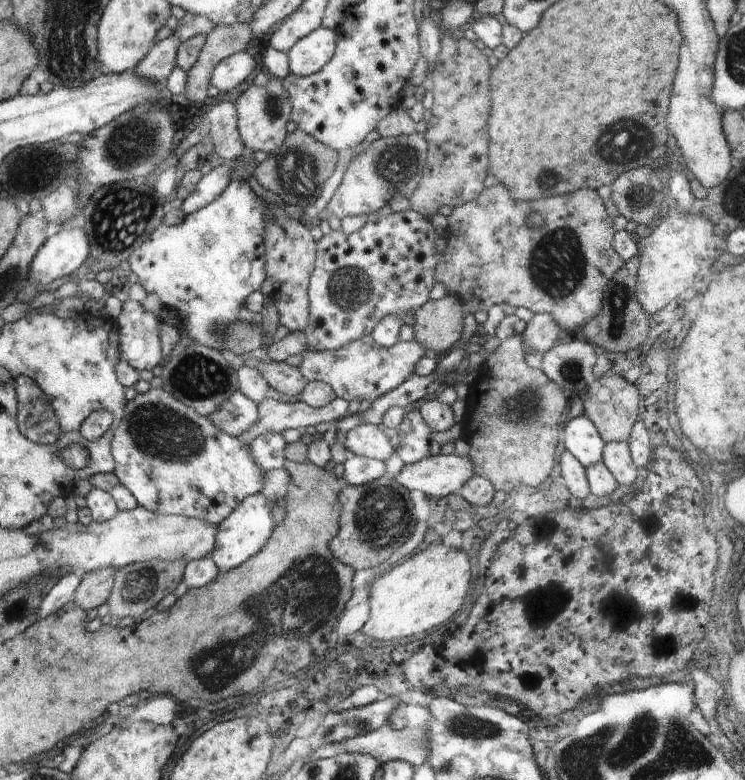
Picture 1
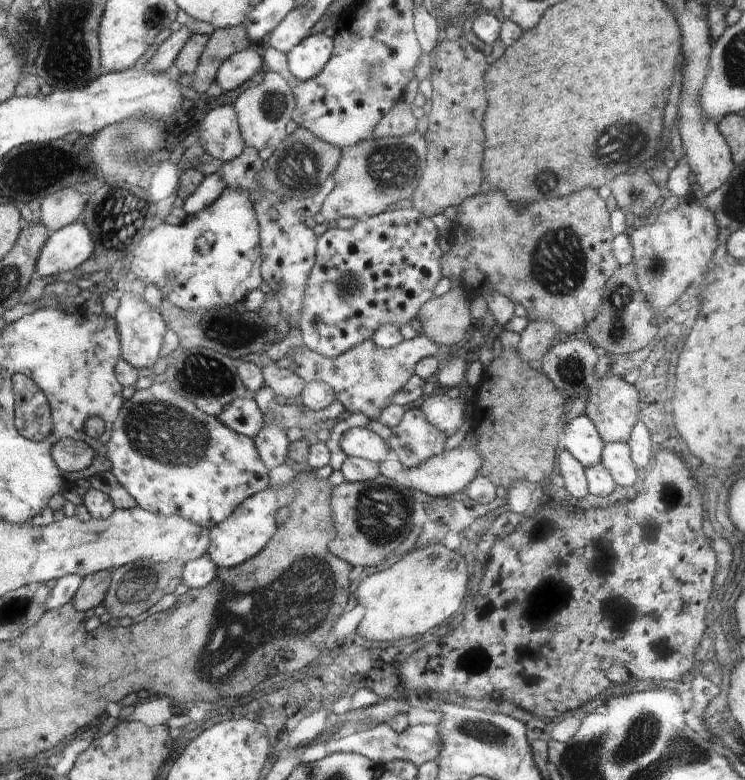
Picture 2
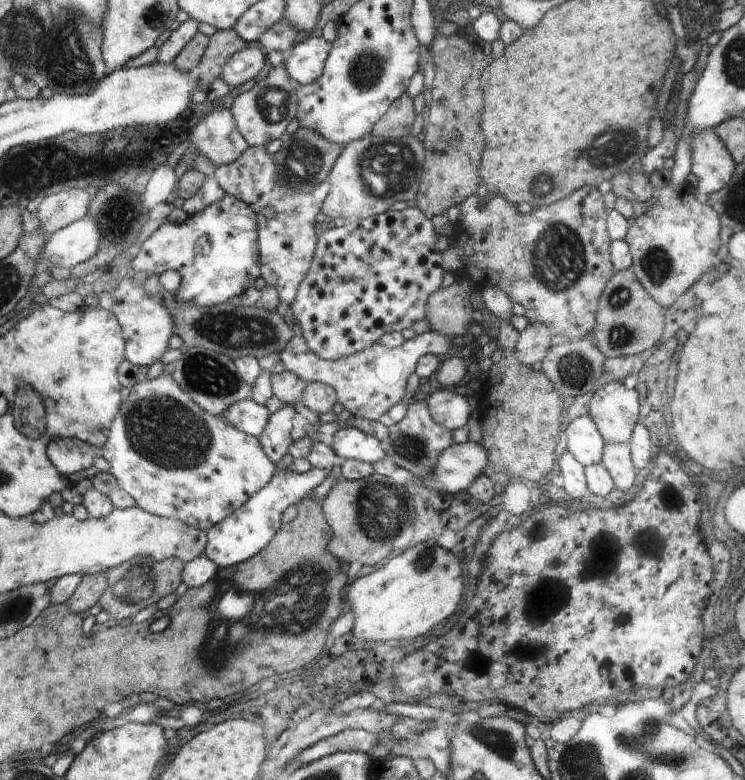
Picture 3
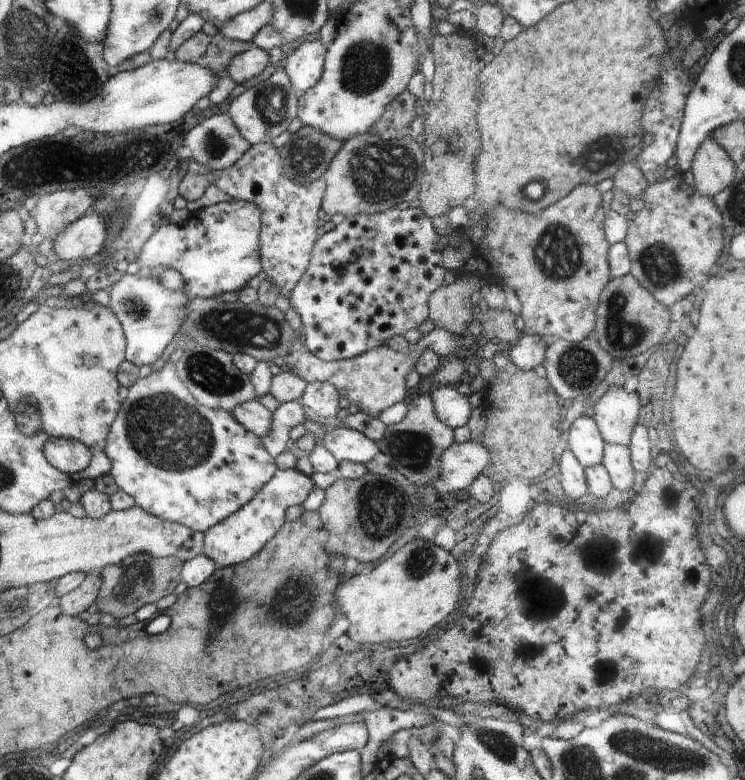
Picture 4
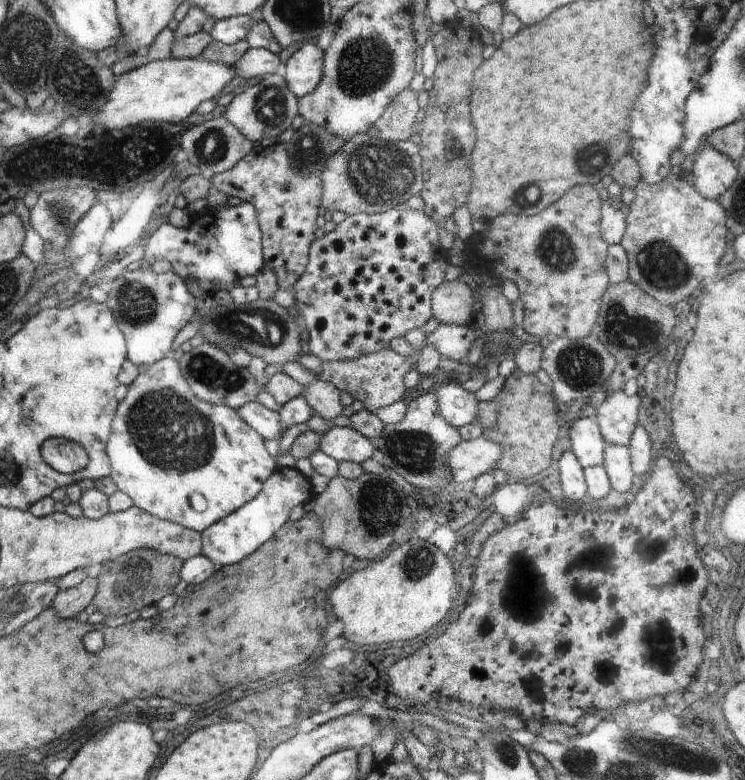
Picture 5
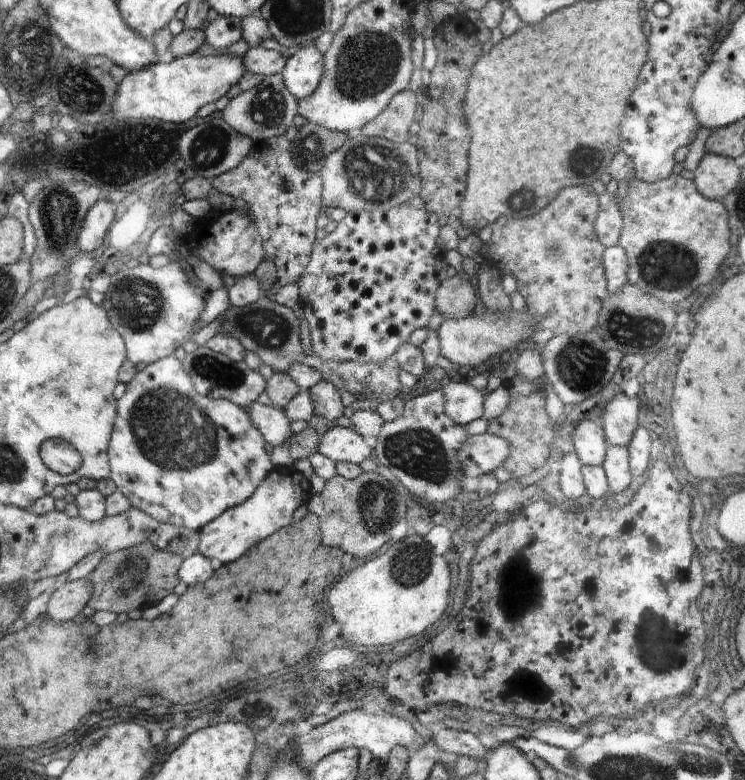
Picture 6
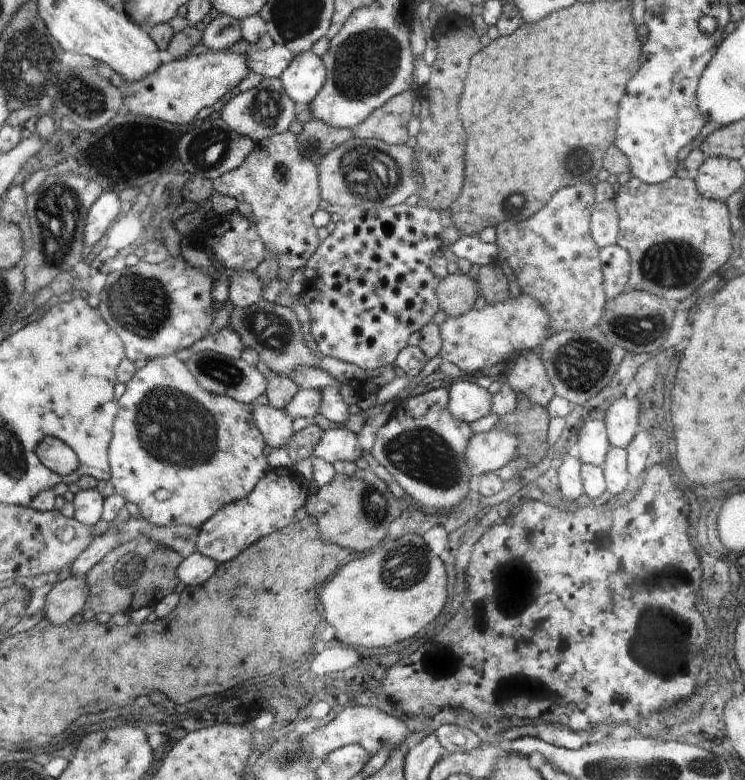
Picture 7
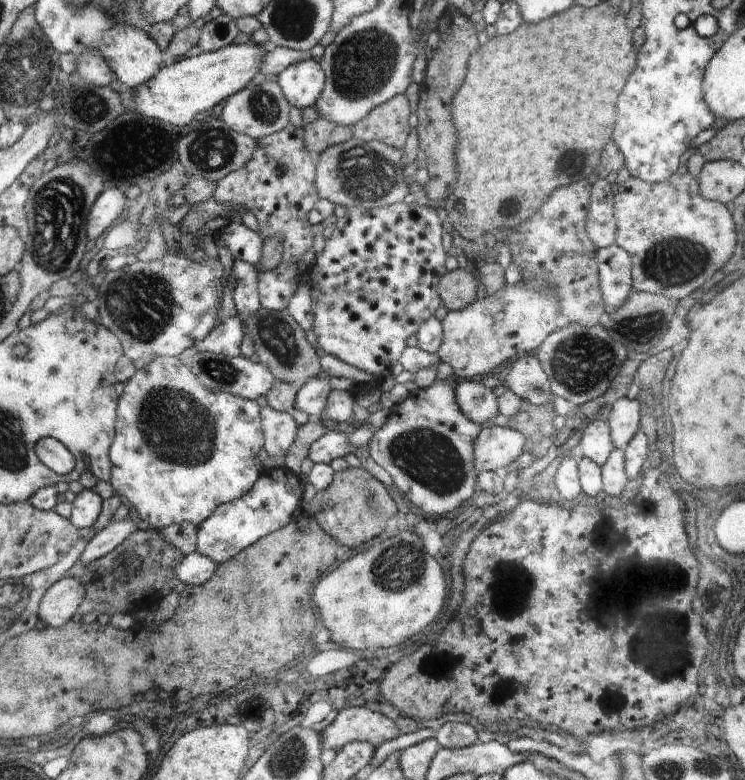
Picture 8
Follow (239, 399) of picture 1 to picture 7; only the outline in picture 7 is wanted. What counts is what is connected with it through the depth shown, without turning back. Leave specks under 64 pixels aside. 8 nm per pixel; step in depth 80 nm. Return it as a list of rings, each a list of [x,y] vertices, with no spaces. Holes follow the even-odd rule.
[[[257,405],[254,409],[254,418],[261,433],[266,439],[266,444],[272,448],[286,448],[295,433],[292,429],[293,419],[284,409],[272,405]]]

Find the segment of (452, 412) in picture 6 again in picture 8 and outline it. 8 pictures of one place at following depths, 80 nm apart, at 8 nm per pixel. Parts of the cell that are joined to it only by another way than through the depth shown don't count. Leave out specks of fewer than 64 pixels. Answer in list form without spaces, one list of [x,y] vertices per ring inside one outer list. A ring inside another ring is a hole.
[[[465,380],[456,385],[455,399],[462,414],[473,423],[484,424],[498,415],[497,396],[481,381]]]

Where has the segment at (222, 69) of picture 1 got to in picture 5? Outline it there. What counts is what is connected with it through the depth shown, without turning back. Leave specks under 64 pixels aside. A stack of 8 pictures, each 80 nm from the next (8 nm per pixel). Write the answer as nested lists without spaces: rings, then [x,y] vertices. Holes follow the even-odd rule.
[[[250,47],[234,64],[235,76],[240,78],[263,78],[280,72],[282,63],[277,54],[268,49]]]

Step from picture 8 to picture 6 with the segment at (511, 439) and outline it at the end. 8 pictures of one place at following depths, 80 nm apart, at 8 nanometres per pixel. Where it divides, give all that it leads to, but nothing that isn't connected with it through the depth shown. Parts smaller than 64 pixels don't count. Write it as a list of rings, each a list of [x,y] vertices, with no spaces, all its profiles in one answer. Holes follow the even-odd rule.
[[[483,433],[470,435],[457,450],[457,459],[462,465],[464,478],[474,478],[492,473],[508,458],[510,445],[502,437]]]

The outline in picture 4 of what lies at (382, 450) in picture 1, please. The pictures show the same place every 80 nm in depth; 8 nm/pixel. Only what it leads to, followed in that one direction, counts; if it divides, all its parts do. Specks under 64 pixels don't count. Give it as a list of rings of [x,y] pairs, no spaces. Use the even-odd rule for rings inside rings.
[[[339,427],[327,432],[320,441],[337,462],[366,464],[380,457],[380,450],[370,438],[356,430]]]

